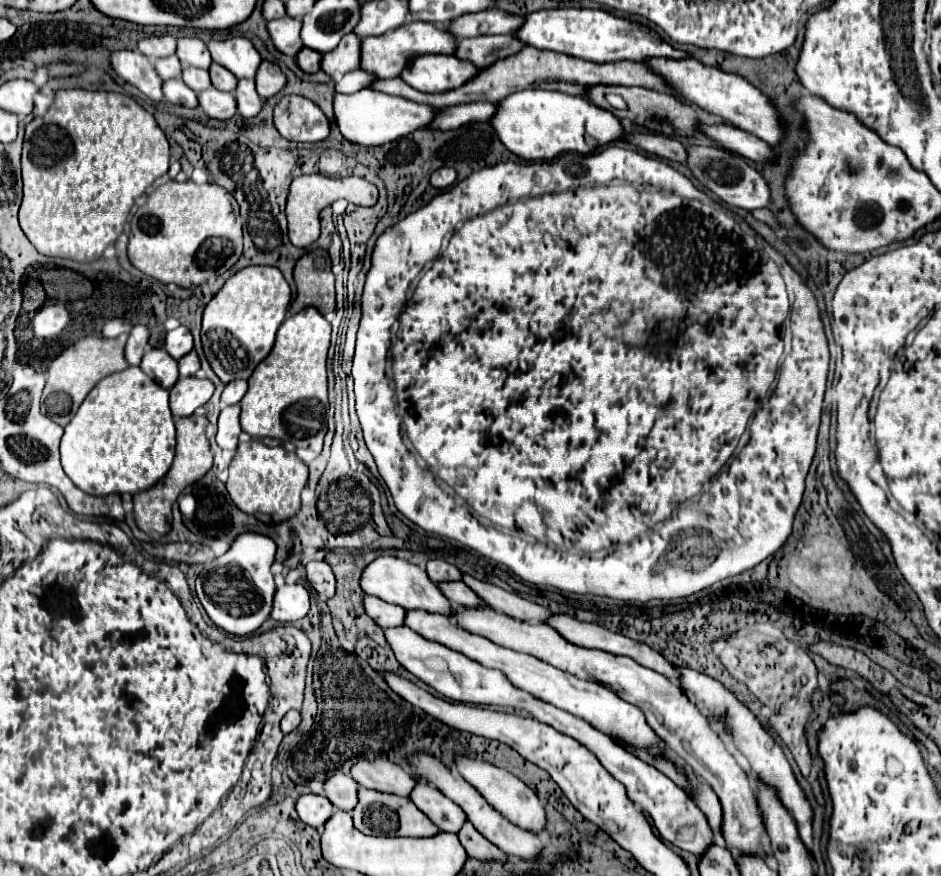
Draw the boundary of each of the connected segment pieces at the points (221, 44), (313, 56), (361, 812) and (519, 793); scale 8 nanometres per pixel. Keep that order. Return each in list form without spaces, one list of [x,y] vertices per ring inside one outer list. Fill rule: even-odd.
[[[229,38],[229,40],[211,40],[207,42],[213,62],[227,66],[235,78],[255,78],[255,70],[261,62],[259,52],[247,38]]]
[[[301,48],[301,50],[297,52],[297,56],[295,56],[297,66],[299,66],[303,72],[307,72],[307,74],[313,74],[313,72],[319,70],[319,60],[321,60],[321,54],[315,52],[315,50],[311,50],[311,48]]]
[[[359,788],[359,804],[353,810],[355,828],[369,836],[411,836],[411,838],[431,838],[441,830],[423,814],[409,798],[395,794],[383,794],[369,788]]]
[[[459,758],[457,770],[509,822],[513,822],[515,826],[519,826],[523,830],[535,832],[535,834],[545,832],[545,824],[547,824],[545,806],[543,806],[543,802],[539,802],[537,794],[531,788],[527,788],[523,782],[519,782],[519,778],[515,778],[513,774],[507,774],[507,770],[499,770],[497,766],[491,766],[489,762],[471,762],[471,758]]]

